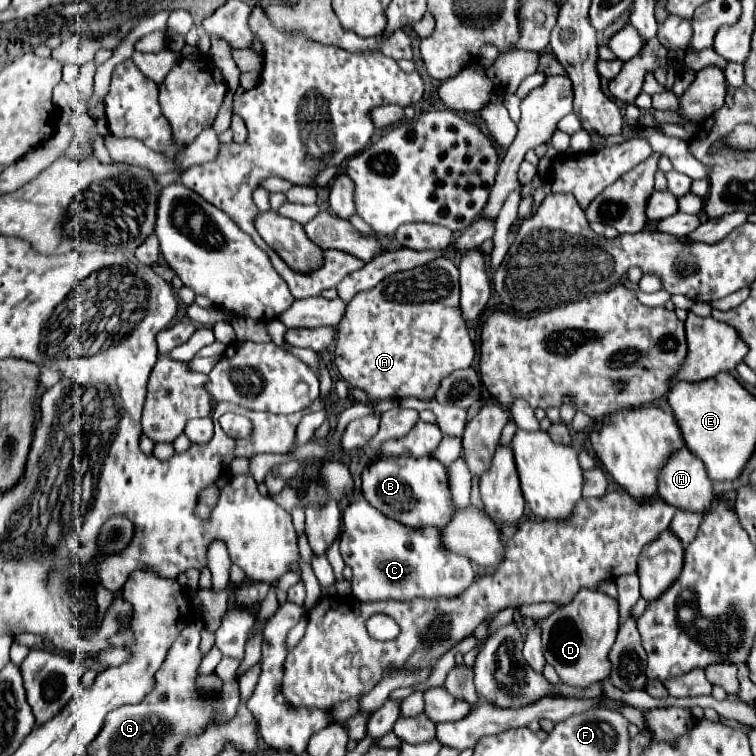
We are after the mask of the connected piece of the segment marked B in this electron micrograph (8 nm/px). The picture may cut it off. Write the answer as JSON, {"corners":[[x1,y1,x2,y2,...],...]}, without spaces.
{"corners":[[378,457,362,471,362,495,374,509,412,529,444,529,456,511,448,491,446,467,436,457]]}

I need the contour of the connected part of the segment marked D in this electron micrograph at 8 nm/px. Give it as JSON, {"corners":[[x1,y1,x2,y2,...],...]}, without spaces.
{"corners":[[580,589,580,593,564,607,556,609,548,617,534,619,534,625,542,635,542,653,546,663,554,665,562,683,574,687,588,687,610,673,608,653,618,633,618,605,616,599,592,591]]}

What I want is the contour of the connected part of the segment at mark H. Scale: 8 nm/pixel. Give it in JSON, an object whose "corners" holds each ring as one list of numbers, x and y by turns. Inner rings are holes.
{"corners":[[686,447,668,457,668,463,658,475,658,495,678,509,710,509,714,499,712,481,706,475,704,463]]}

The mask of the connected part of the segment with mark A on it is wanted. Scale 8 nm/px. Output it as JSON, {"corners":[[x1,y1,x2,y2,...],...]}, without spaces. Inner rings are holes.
{"corners":[[444,257,440,261,432,261,428,265,410,271,388,275,376,287,360,291,348,303,348,313,344,315,344,321,340,323,340,329,336,333,334,363,344,381,354,389,362,389,370,401,404,399,404,397,416,397,422,401,434,399,440,381,456,369,470,367,474,359,474,345,460,317,458,299,460,299,458,269,450,259],[420,273,422,273,422,287,408,285,410,281,420,279]]}

